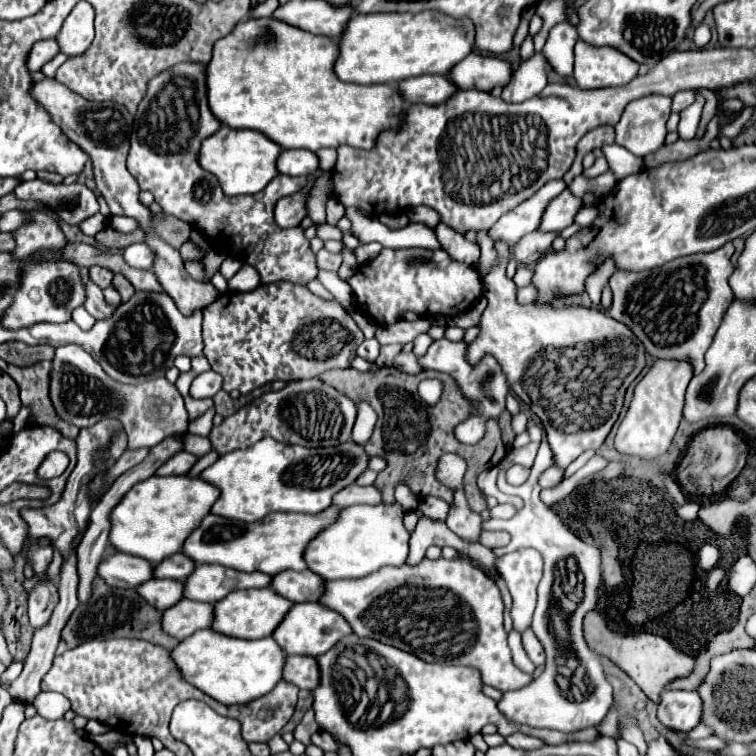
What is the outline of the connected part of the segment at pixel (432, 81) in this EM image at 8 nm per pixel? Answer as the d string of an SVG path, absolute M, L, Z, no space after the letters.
M421 75L411 77L399 83L399 91L407 105L413 103L427 103L427 105L441 105L453 97L453 93L459 91L449 77L443 75Z

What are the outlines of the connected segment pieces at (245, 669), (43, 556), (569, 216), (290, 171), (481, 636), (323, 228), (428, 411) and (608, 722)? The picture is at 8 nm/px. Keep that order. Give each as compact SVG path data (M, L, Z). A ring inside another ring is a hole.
M203 629L183 639L171 651L171 655L177 667L181 669L183 677L191 685L195 685L197 689L201 689L203 693L211 695L213 699L225 705L249 703L257 697L263 697L265 693L275 689L277 681L283 679L285 653L281 653L281 647L271 637L249 641L249 639L227 637L213 629Z
M29 545L29 549L25 551L27 559L33 561L33 567L35 567L35 573L43 573L47 563L51 561L53 557L53 547L37 547L37 545Z
M565 189L547 205L547 211L541 221L541 231L563 231L565 227L573 225L573 219L581 207L583 199L575 197L569 189Z
M285 149L279 155L277 169L279 169L279 173L285 173L285 175L307 177L309 173L319 171L319 157L307 149Z
M459 553L455 559L439 557L437 561L425 557L417 565L405 563L401 567L385 567L363 579L327 581L325 595L319 603L337 609L359 637L369 637L385 645L393 645L429 663L477 667L481 671L483 683L499 691L521 689L533 679L531 675L519 671L511 661L511 651L507 647L507 631L503 627L503 601L495 581L479 567L475 567L467 553Z
M319 223L317 225L317 237L327 241L327 239L337 239L341 241L343 237L343 231L337 227L337 225L331 225L331 223Z
M381 367L375 375L359 373L355 369L333 369L333 371L325 371L321 375L321 379L331 383L335 389L349 395L351 399L355 399L357 403L361 399L367 399L371 403L371 407L377 411L379 419L377 419L373 437L365 443L365 449L371 455L387 459L387 463L389 463L387 469L383 473L379 473L379 477L375 481L375 485L383 493L385 503L393 501L393 489L401 481L407 483L419 499L423 499L427 495L437 495L447 501L453 493L447 491L445 487L441 487L441 483L435 479L435 465L439 463L441 455L457 453L467 461L463 489L469 499L469 505L473 511L477 509L479 513L487 513L487 501L477 487L477 475L481 471L489 469L489 465L497 466L507 455L507 449L505 449L505 445L501 444L503 441L501 441L499 425L493 421L489 423L485 439L481 439L475 445L463 445L455 439L453 429L471 413L471 403L461 395L461 391L451 375L441 373L441 371L423 371L421 375L413 377L413 375L405 375L405 373L397 371L395 367ZM433 377L441 379L445 385L441 399L433 407L417 405L417 381L433 379Z
M615 705L611 707L611 711L605 715L605 719L595 729L599 731L599 735L611 735L613 739L617 739L619 723L617 723L617 707Z

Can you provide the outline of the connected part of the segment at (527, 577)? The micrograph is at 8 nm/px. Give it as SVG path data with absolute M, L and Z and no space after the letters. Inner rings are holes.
M517 549L497 559L497 571L505 579L513 597L513 627L525 631L537 601L537 585L543 575L543 561L535 549Z

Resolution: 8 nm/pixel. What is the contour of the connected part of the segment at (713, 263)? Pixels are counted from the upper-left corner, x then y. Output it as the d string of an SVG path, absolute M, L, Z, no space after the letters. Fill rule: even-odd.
M727 243L711 253L687 255L657 269L641 273L615 271L609 279L613 305L607 313L631 327L653 359L689 361L695 373L701 373L705 369L703 355L713 343L725 309L733 303L733 293L727 283L733 273L733 253L733 243Z

